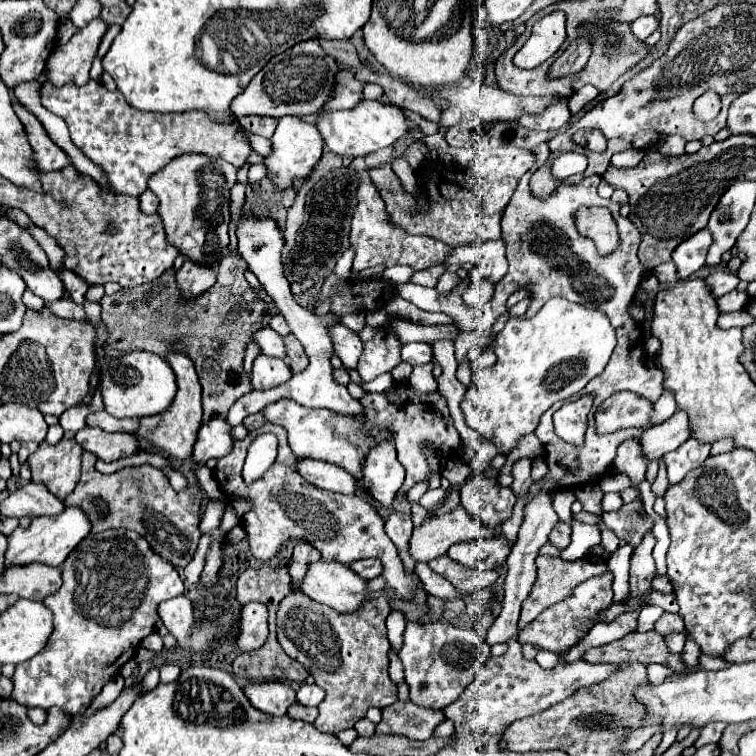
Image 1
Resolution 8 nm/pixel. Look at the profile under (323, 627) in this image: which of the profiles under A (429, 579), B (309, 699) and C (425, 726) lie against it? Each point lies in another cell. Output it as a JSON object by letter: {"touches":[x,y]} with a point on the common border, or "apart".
{"A":"apart","B":{"touches":[324,690]},"C":{"touches":[390,704]}}

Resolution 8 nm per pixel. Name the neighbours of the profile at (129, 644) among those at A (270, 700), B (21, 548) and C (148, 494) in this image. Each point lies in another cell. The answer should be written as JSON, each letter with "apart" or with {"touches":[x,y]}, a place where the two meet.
{"A":"apart","B":{"touches":[74,547]},"C":{"touches":[140,536]}}

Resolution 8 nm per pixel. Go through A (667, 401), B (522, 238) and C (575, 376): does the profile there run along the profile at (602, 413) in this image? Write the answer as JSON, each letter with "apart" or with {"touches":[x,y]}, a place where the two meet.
{"A":{"touches":[650,415]},"B":{"touches":[629,391]},"C":"apart"}

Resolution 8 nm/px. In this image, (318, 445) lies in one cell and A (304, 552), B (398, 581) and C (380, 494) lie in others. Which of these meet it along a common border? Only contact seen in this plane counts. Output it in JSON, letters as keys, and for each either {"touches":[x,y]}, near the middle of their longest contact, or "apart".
{"A":"apart","B":{"touches":[287,437]},"C":{"touches":[396,458]}}

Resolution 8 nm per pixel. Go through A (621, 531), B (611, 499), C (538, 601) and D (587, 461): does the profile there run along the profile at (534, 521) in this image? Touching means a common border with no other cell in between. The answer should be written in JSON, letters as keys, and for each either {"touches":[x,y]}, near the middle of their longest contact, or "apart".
{"A":"apart","B":"apart","C":{"touches":[528,593]},"D":{"touches":[534,497]}}

